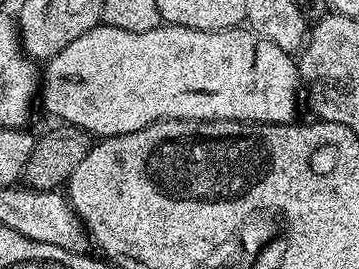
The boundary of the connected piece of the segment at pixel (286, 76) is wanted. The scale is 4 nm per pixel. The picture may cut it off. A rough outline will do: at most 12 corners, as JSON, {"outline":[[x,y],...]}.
{"outline":[[97,25],[44,107],[92,137],[291,123],[298,63],[251,29]]}

